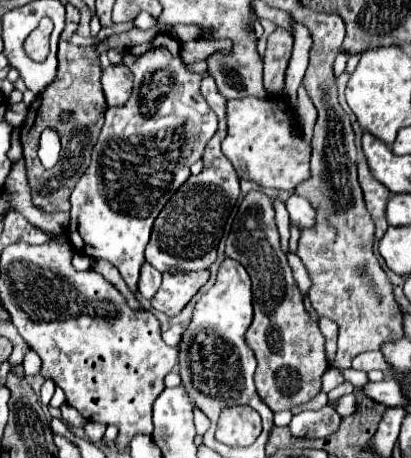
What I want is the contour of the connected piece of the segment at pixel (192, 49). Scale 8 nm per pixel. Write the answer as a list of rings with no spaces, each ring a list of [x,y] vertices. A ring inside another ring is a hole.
[[[197,39],[197,41],[189,41],[181,45],[181,59],[185,59],[187,63],[195,63],[195,61],[203,61],[207,59],[211,53],[219,51],[219,49],[229,49],[231,41],[223,39],[223,41],[205,41],[205,39]]]

